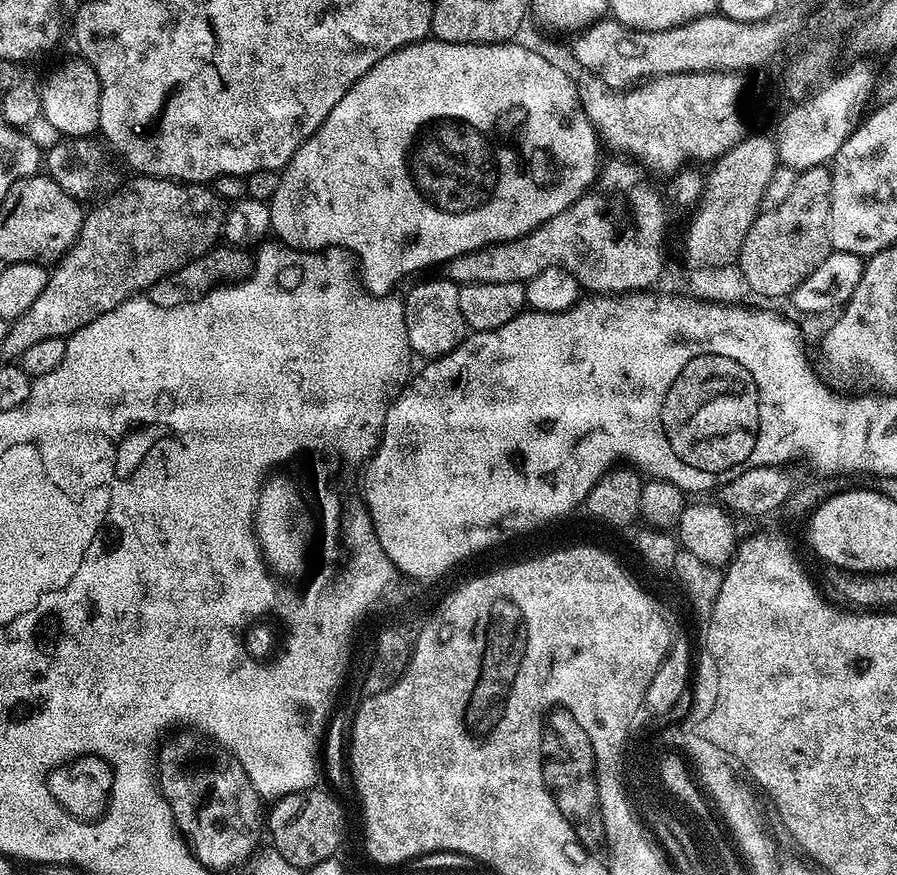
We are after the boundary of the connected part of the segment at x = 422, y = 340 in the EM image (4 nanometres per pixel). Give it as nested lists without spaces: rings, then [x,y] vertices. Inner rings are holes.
[[[424,280],[402,296],[406,318],[406,338],[409,349],[423,358],[435,358],[450,354],[469,335],[468,323],[462,318],[462,306],[458,306],[460,285],[453,280]]]

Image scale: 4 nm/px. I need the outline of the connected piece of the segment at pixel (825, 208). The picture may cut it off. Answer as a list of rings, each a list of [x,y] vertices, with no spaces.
[[[819,164],[813,168],[803,169],[797,175],[796,181],[794,182],[794,190],[790,190],[788,197],[784,199],[774,210],[763,210],[760,215],[756,217],[756,221],[750,226],[750,230],[746,230],[746,238],[742,242],[742,250],[738,257],[738,265],[741,268],[742,274],[745,275],[746,282],[748,283],[749,289],[753,293],[760,296],[784,296],[784,298],[791,297],[792,292],[795,291],[800,283],[806,281],[806,278],[810,277],[810,274],[814,270],[821,266],[822,262],[825,262],[826,258],[831,255],[834,251],[832,247],[832,235],[828,227],[830,226],[830,202],[832,201],[832,174],[831,171],[825,165]]]

